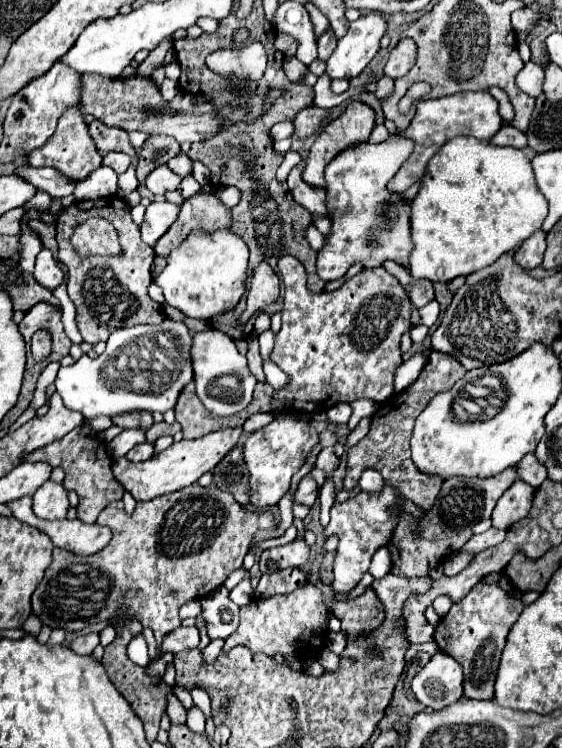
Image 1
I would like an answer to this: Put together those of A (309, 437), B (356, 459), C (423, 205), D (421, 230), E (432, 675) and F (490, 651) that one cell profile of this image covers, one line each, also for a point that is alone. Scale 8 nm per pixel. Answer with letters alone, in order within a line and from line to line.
A
B
C D
E
F

